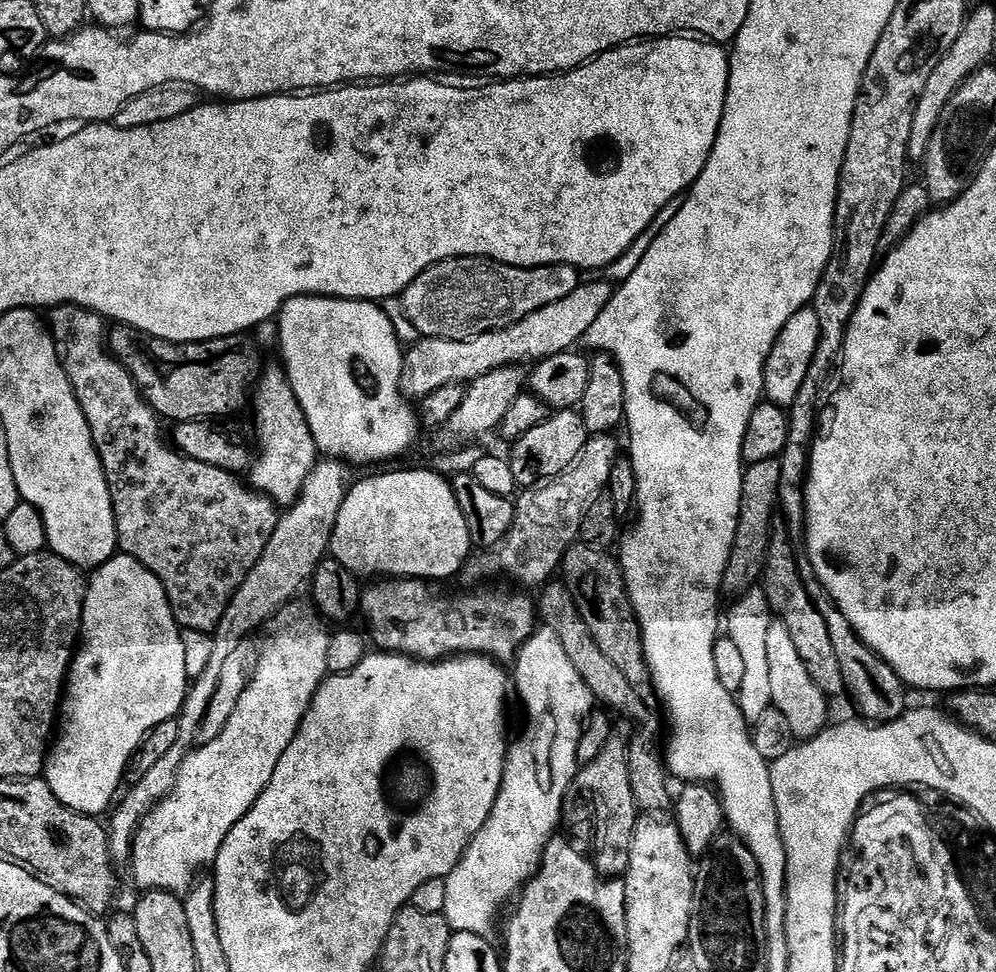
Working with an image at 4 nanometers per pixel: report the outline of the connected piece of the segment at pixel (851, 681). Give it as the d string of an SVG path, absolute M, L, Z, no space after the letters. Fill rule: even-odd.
M801 563L800 577L802 586L806 586L806 594L810 594L810 602L814 602L826 626L826 634L830 634L830 643L834 646L834 654L838 654L838 666L842 670L844 692L852 699L853 706L860 711L857 712L859 719L869 724L888 724L892 720L897 720L909 707L910 692L902 682L902 678L898 678L898 674L890 670L888 663L877 652L870 650L870 646L866 646L862 638L858 638L854 626L850 626L846 614L838 610L834 598L830 598L826 586L822 586L811 564Z

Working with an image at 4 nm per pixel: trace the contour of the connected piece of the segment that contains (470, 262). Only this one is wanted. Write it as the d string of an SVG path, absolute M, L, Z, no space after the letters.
M455 256L422 270L422 274L418 274L418 278L406 286L399 298L406 319L419 330L421 337L430 340L472 340L475 336L499 328L509 328L514 322L534 314L534 310L542 310L542 306L550 306L550 302L558 302L574 294L581 282L581 269L565 264L519 268L485 260L483 256Z

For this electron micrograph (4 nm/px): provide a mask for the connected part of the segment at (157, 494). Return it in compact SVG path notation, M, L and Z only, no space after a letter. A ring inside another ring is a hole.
M58 304L51 309L50 316L53 340L72 340L68 344L68 353L63 353L62 363L82 406L82 414L86 414L96 452L106 470L119 551L146 566L146 570L160 579L181 629L215 633L234 594L262 558L280 521L281 509L264 493L253 490L245 481L244 485L237 473L218 470L218 466L206 466L206 462L194 462L194 458L186 458L176 451L165 439L166 432L160 429L161 417L146 403L132 375L113 353L112 356L108 353L104 345L105 317L77 304Z

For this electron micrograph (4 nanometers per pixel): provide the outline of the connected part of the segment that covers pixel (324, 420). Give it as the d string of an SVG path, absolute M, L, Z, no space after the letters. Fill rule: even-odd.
M295 296L283 304L274 323L278 345L280 344L280 356L284 359L282 367L294 390L294 398L298 398L298 406L302 406L302 414L306 414L310 434L314 434L317 453L355 466L355 464L380 464L383 460L396 460L403 452L408 452L415 446L416 439L419 438L420 432L422 433L422 425L417 409L413 405L412 408L408 405L410 400L403 389L406 348L400 342L390 318L379 303L371 300L343 300L337 296Z

